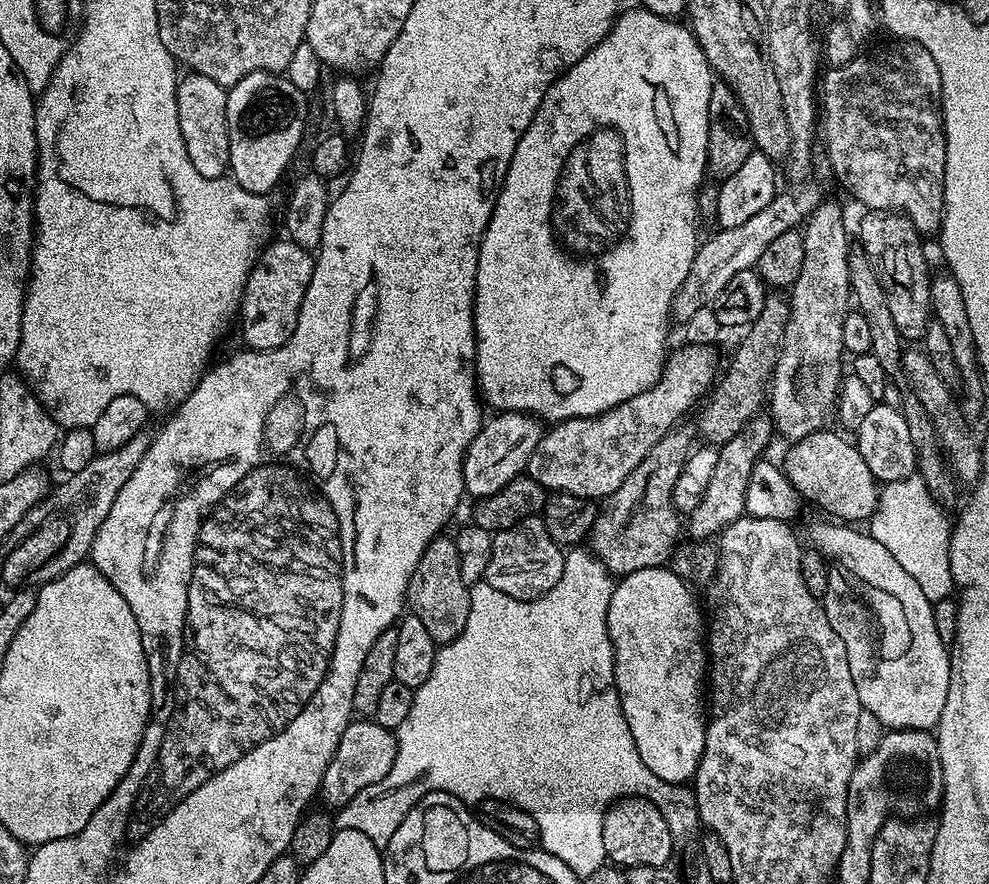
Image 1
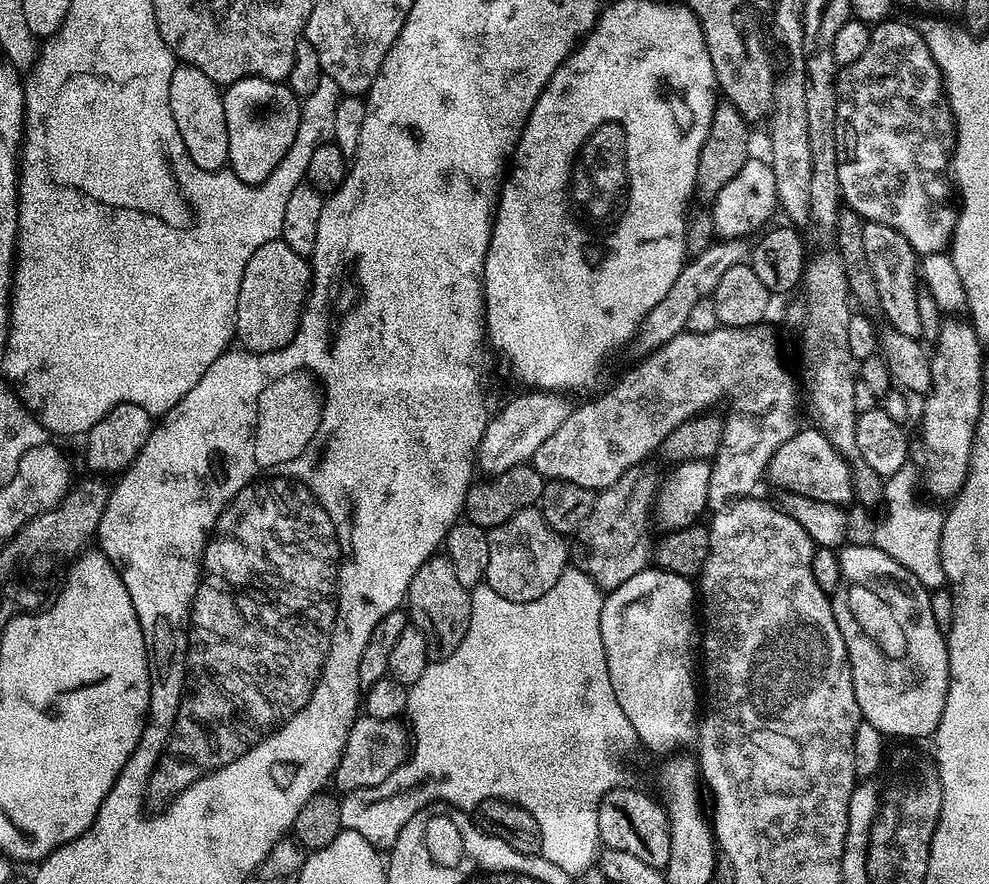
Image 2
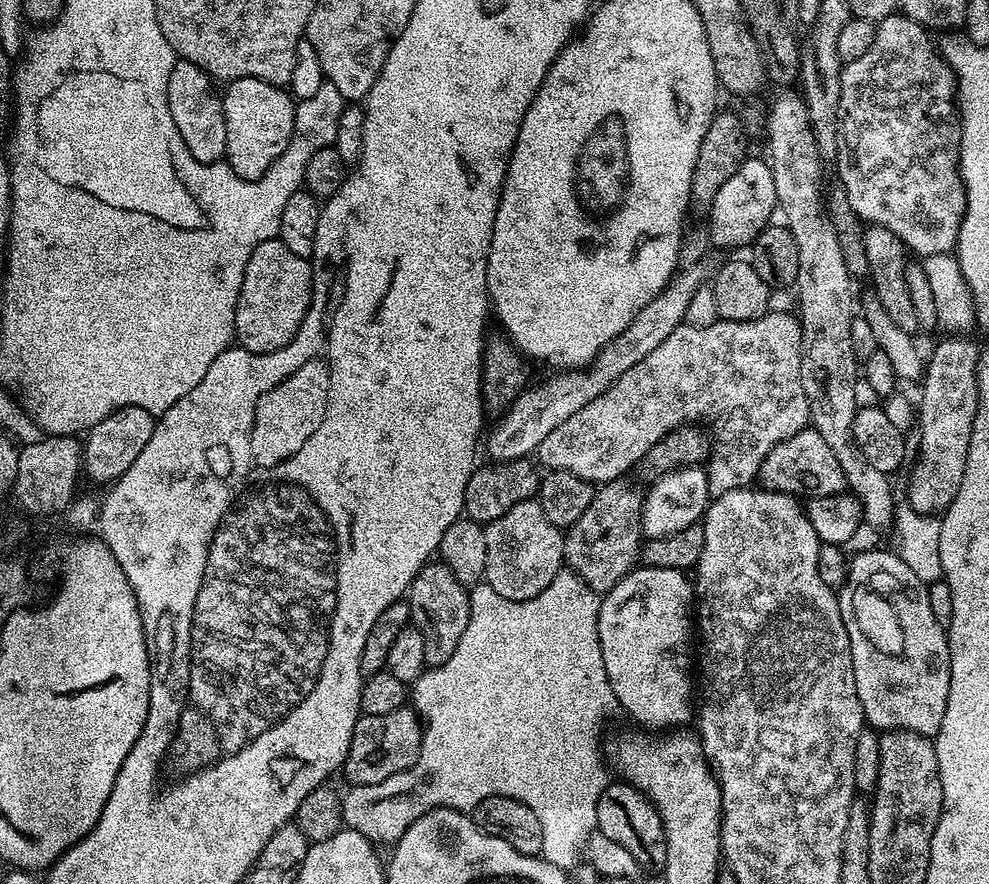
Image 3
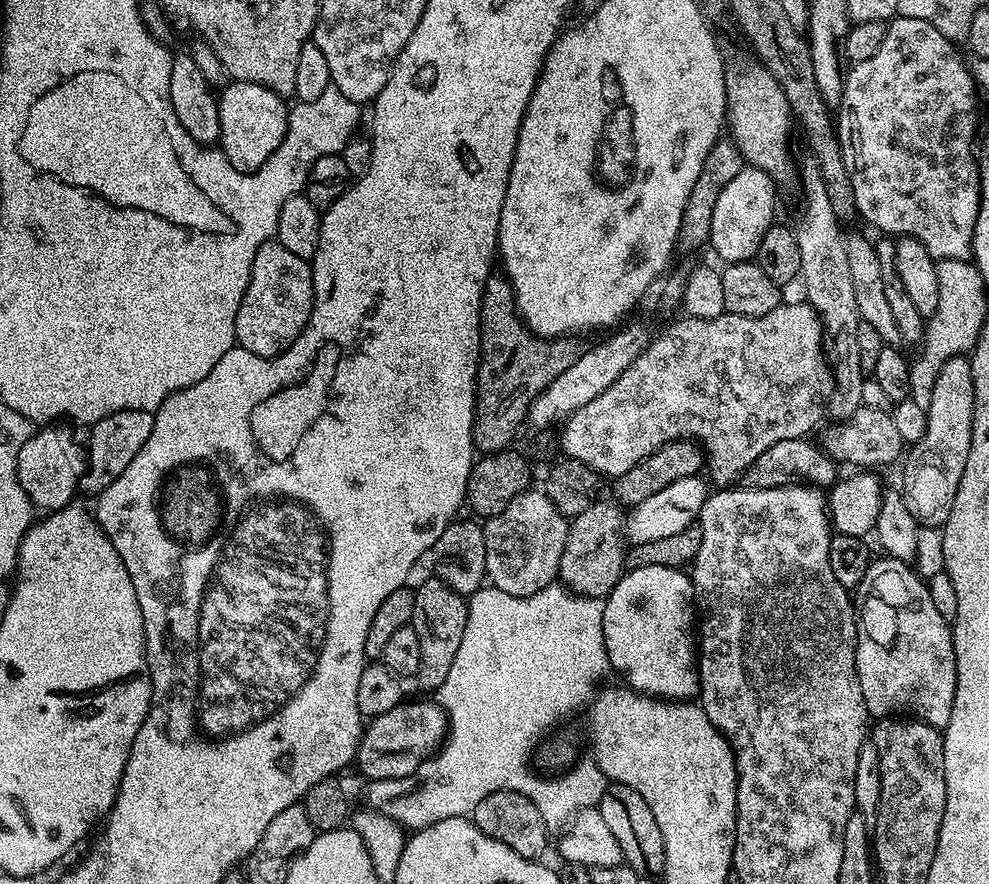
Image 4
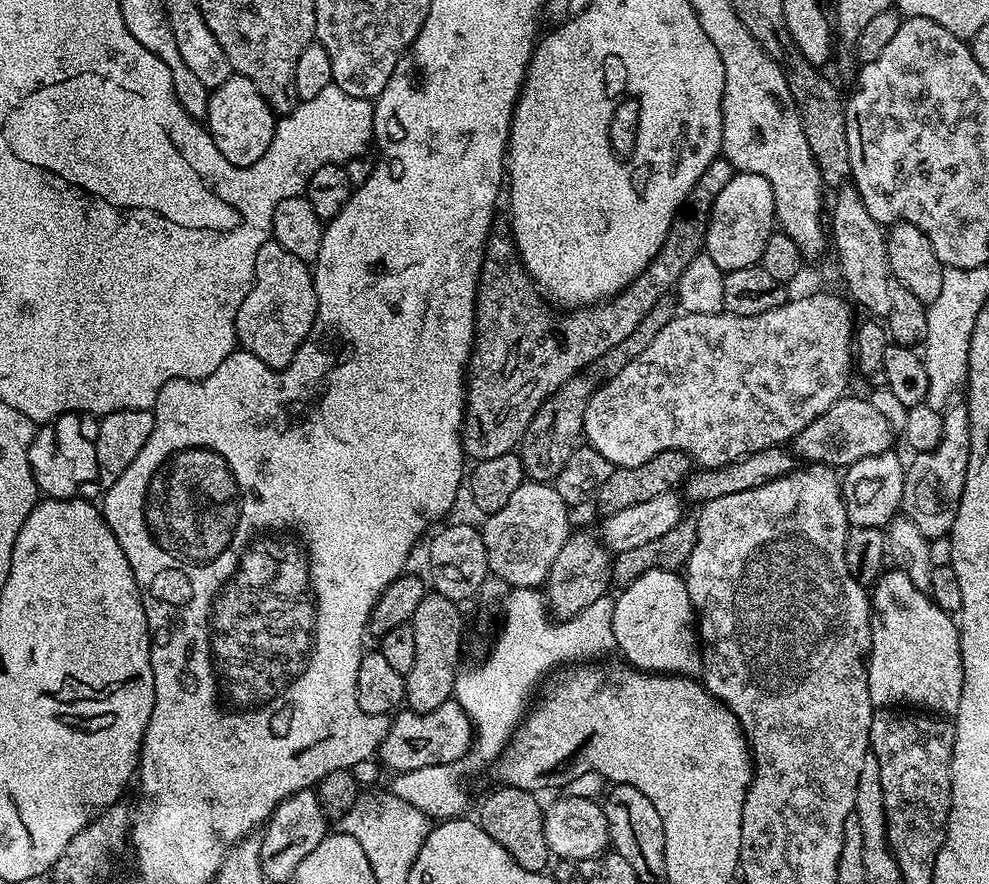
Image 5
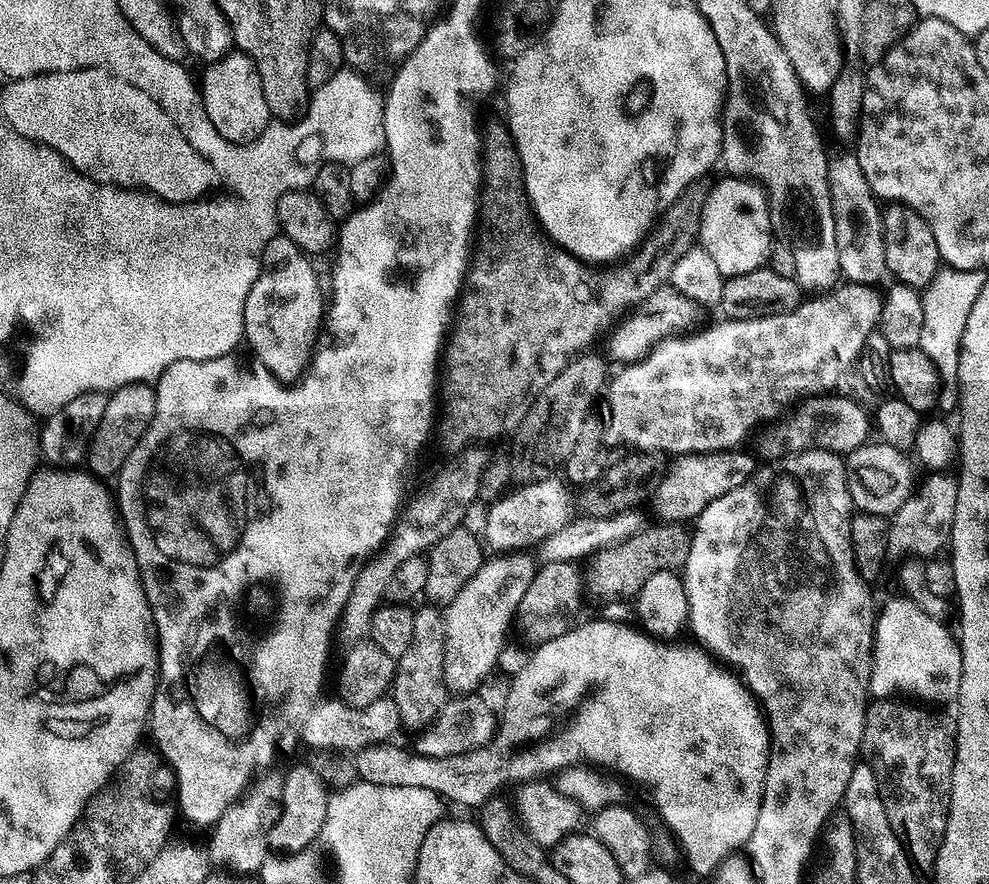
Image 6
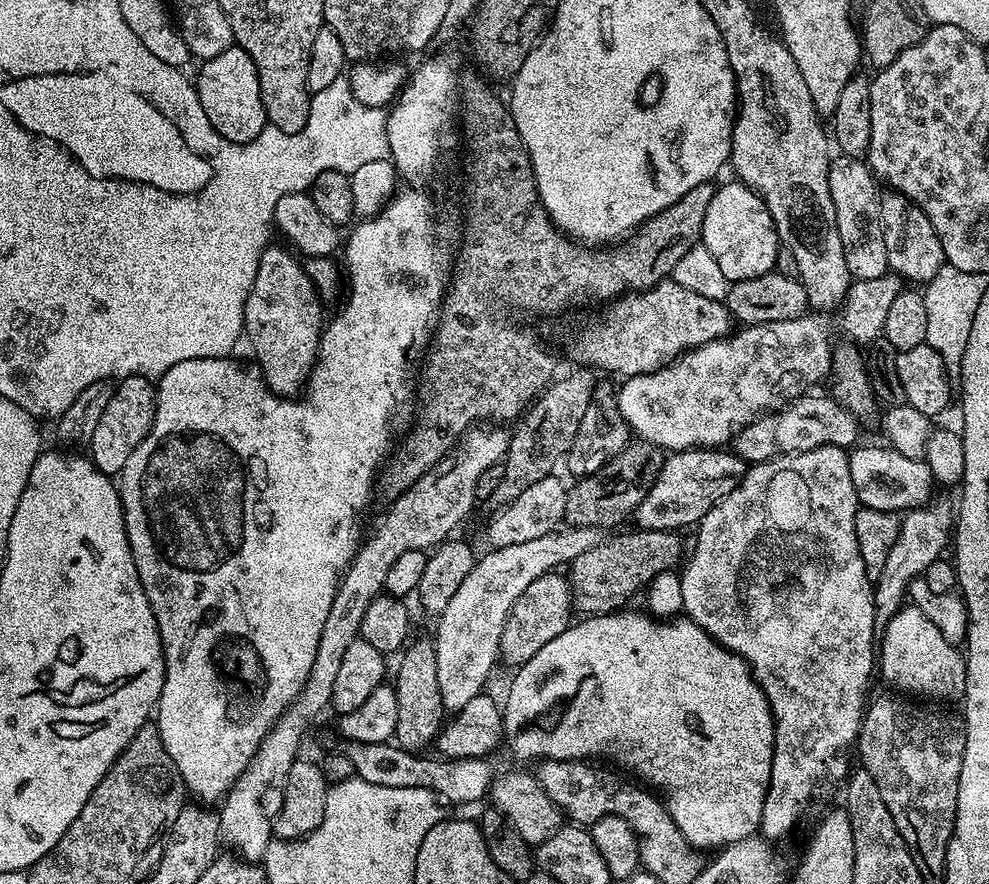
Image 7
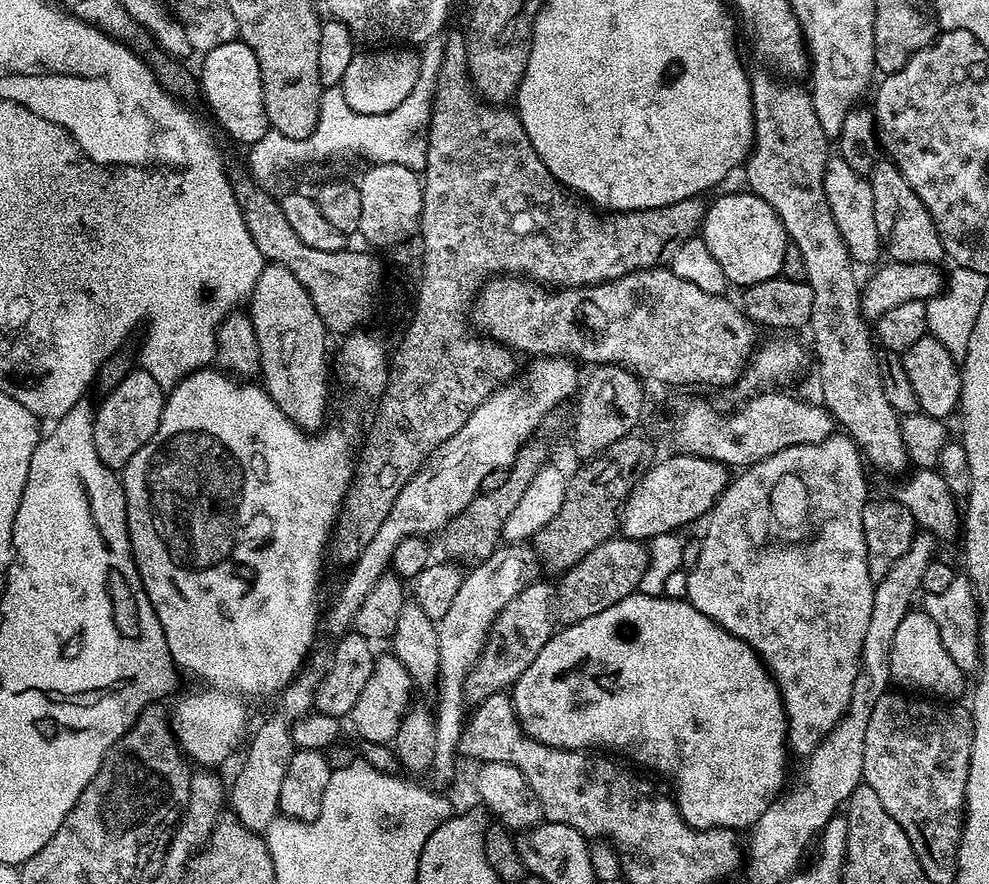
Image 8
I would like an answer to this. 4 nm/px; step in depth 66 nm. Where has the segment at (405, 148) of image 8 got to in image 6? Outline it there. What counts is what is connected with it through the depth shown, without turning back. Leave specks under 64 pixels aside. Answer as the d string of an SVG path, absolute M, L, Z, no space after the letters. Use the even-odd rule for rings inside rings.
M352 70L336 72L330 82L311 93L299 118L291 122L273 118L268 121L266 130L262 130L258 139L242 146L242 176L256 178L266 184L272 190L272 205L275 208L282 194L307 189L322 165L330 163L351 166L377 155L384 148L384 101L381 93L376 93L364 80L367 79L363 75Z

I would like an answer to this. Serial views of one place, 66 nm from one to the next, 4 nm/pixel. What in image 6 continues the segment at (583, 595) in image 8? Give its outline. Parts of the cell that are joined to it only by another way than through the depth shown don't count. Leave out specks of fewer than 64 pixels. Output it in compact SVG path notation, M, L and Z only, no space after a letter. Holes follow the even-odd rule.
M656 522L653 528L645 526L633 537L602 549L591 557L592 565L586 568L587 591L591 595L593 592L596 596L605 596L608 600L620 595L633 597L646 578L655 572L676 572L683 569L690 554L691 541L691 531L680 522Z

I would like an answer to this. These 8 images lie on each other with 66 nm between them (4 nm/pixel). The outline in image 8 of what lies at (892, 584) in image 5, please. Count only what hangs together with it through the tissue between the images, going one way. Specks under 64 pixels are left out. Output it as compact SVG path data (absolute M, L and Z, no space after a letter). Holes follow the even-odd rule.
M909 610L906 618L902 618L898 625L894 642L890 646L890 674L892 680L904 688L917 688L920 691L917 693L943 698L948 702L959 701L956 699L963 694L966 680L965 672L958 668L945 646L942 646L937 626L923 610Z

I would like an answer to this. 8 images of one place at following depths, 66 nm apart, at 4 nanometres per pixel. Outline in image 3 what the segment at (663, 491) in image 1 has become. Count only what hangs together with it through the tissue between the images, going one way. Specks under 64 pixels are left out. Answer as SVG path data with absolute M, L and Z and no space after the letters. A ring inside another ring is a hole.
M621 478L601 484L594 498L564 538L564 563L580 575L584 585L596 593L610 591L633 568L637 567L642 547L640 519L643 516L645 493L631 484L631 479Z

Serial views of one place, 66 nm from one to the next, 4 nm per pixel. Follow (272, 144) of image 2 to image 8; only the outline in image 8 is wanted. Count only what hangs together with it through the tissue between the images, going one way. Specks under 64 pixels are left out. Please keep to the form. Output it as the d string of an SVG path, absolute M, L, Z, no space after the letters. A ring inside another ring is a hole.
M237 38L214 46L214 50L203 53L201 60L204 61L200 64L200 88L213 118L230 139L245 146L257 144L270 131L270 125L262 98L262 74L254 50Z

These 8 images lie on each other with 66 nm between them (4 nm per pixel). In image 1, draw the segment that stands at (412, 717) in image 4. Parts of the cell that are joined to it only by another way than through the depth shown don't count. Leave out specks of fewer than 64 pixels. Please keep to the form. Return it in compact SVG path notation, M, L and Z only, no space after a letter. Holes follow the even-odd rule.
M353 719L338 742L338 750L334 750L334 758L330 758L330 766L326 766L326 774L320 783L319 799L324 799L332 810L347 806L350 798L366 786L374 786L390 774L390 766L394 766L396 757L396 733L393 729L378 726L375 719Z

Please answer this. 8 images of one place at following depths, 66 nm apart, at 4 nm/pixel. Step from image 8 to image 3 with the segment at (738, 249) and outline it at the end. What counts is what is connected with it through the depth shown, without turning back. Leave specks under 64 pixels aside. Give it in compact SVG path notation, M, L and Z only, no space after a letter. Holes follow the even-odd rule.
M746 158L734 178L724 183L718 190L718 198L714 198L710 209L711 243L717 248L740 248L751 245L763 228L773 223L777 211L776 195L774 194L774 178L772 166L767 159L752 160ZM773 212L773 216L772 216Z

